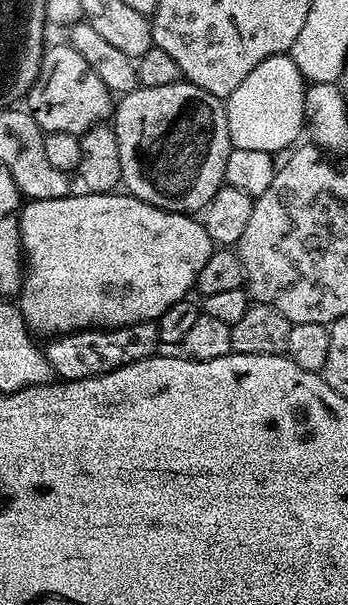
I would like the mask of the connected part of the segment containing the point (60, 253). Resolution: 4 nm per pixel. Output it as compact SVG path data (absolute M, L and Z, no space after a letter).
M129 194L81 195L32 200L21 205L18 222L24 275L16 303L31 333L53 338L64 332L79 332L81 328L119 328L149 320L157 322L168 306L176 306L176 302L191 295L200 269L216 248L201 219L185 212L165 212Z

